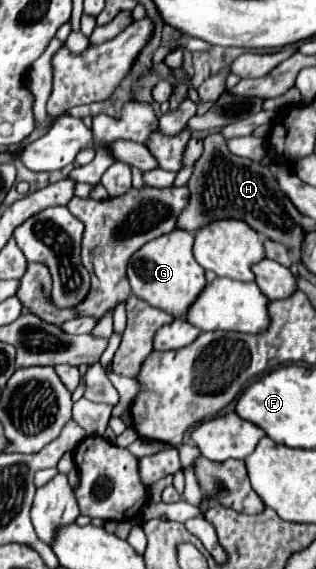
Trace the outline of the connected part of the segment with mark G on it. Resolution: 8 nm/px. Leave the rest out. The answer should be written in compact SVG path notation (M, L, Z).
M175 228L169 234L163 234L145 246L141 246L127 264L127 278L131 284L131 292L141 300L149 302L155 308L161 308L175 318L183 318L187 308L193 304L195 296L205 288L205 270L193 260L193 234Z

